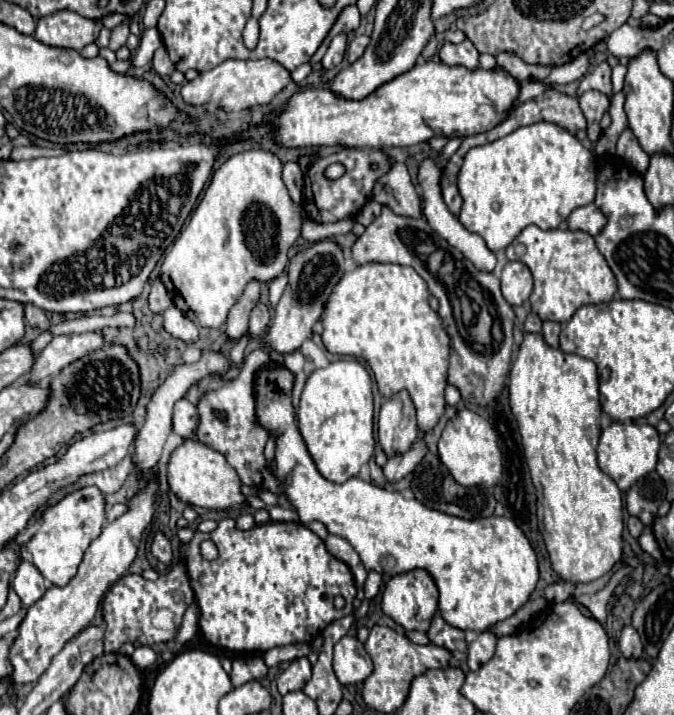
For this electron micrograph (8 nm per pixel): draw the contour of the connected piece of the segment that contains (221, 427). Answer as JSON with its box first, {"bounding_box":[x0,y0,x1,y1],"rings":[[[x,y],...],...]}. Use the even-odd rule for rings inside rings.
{"bounding_box":[197,348,281,494],"rings":[[[263,348],[253,350],[245,358],[241,374],[233,382],[227,382],[217,390],[209,390],[199,398],[199,402],[197,402],[197,412],[199,412],[197,438],[203,444],[211,446],[213,450],[221,452],[241,478],[253,476],[253,474],[259,472],[259,468],[263,468],[261,486],[265,486],[267,490],[271,490],[275,494],[281,494],[281,486],[279,486],[277,478],[273,476],[273,464],[267,464],[265,456],[263,456],[263,448],[269,440],[269,434],[267,434],[267,430],[263,430],[255,422],[255,396],[253,396],[253,390],[251,390],[251,378],[255,376],[255,370],[261,364],[265,364],[267,360],[269,360],[269,354]],[[215,412],[223,412],[225,418],[217,418]]]}

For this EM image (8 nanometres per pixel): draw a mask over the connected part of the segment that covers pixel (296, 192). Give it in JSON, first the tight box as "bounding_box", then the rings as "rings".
{"bounding_box":[283,162,303,204],"rings":[[[287,162],[283,166],[283,182],[289,190],[291,200],[301,204],[301,200],[303,200],[303,172],[299,170],[297,162]]]}

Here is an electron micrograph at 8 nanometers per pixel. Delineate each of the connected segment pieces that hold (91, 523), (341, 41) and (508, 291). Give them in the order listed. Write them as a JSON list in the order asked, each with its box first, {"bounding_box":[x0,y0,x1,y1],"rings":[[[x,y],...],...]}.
[{"bounding_box":[25,486,105,586],"rings":[[[85,486],[69,492],[55,506],[47,506],[41,512],[41,520],[41,526],[27,540],[25,548],[31,552],[33,564],[47,580],[51,580],[55,586],[65,586],[77,574],[89,544],[101,534],[105,524],[105,496],[97,486]]]},{"bounding_box":[321,34,347,70],"rings":[[[345,34],[335,36],[333,42],[331,42],[331,46],[329,46],[329,50],[325,52],[325,56],[323,56],[323,60],[321,60],[321,66],[323,66],[325,70],[339,66],[341,60],[343,60],[343,54],[345,54],[345,46],[347,46]]]},{"bounding_box":[501,260,533,306],"rings":[[[519,260],[507,262],[501,274],[501,292],[511,306],[521,306],[529,300],[533,290],[533,276]]]}]

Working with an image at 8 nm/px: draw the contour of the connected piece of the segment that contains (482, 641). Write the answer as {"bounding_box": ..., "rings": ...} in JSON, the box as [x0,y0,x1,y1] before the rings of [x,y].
{"bounding_box":[467,630,497,670],"rings":[[[485,630],[477,636],[477,640],[473,640],[469,644],[469,654],[467,654],[467,666],[471,670],[479,670],[479,666],[483,666],[485,662],[489,662],[495,654],[495,644],[497,644],[497,636],[491,630]]]}

